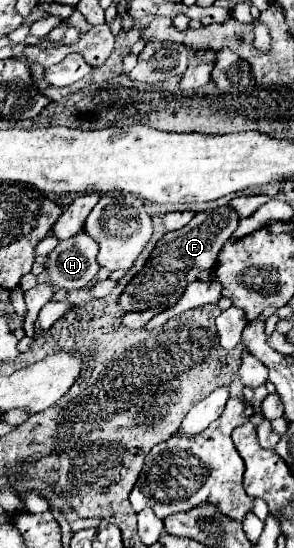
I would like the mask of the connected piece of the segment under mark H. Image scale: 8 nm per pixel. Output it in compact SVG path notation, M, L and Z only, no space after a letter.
M86 233L60 241L44 265L48 283L62 289L86 287L100 269L96 263L96 253L98 245Z

